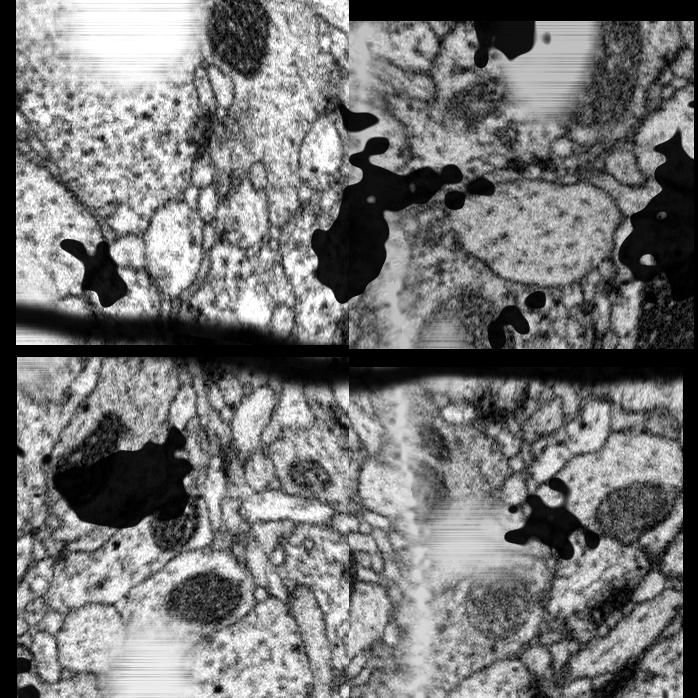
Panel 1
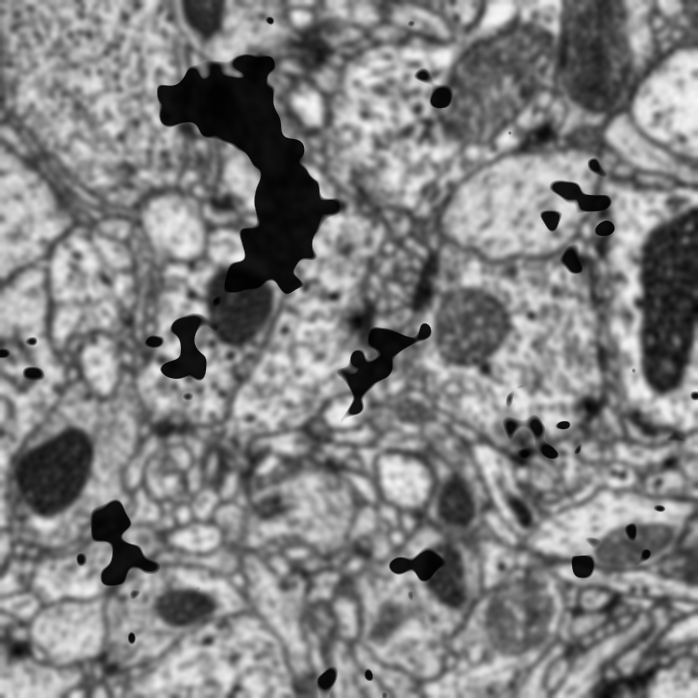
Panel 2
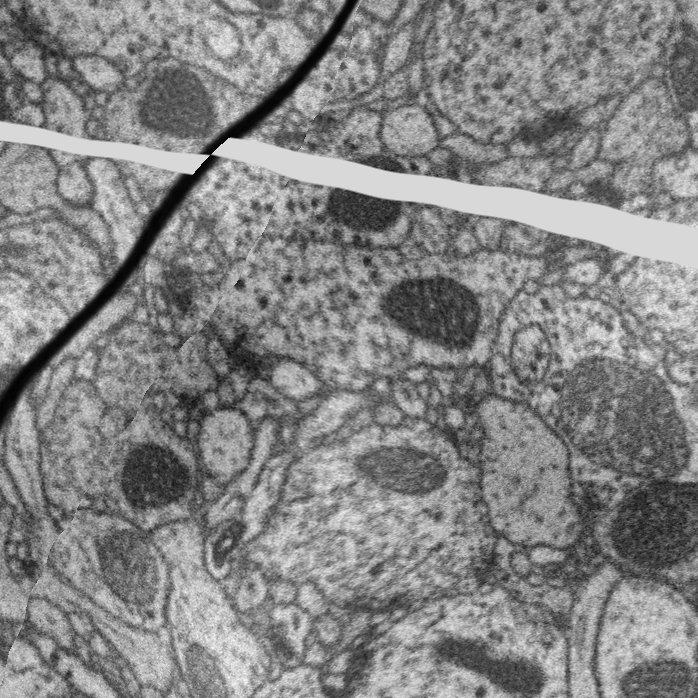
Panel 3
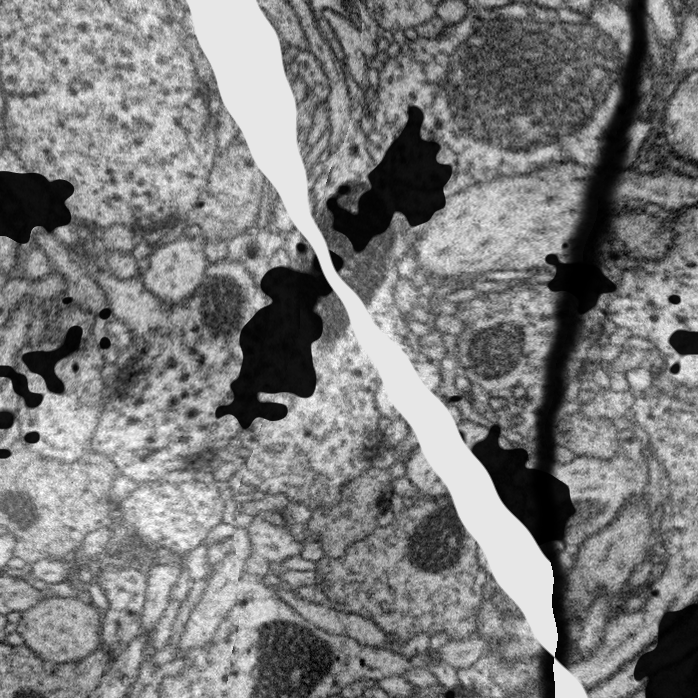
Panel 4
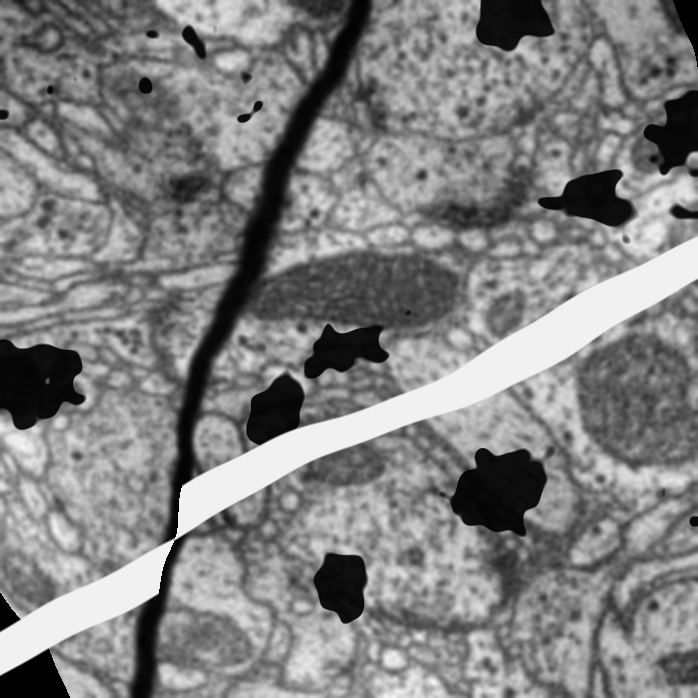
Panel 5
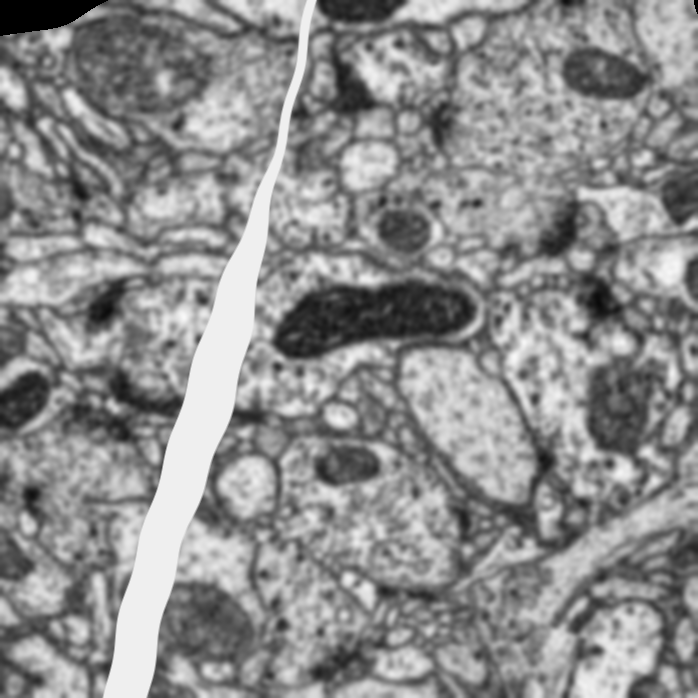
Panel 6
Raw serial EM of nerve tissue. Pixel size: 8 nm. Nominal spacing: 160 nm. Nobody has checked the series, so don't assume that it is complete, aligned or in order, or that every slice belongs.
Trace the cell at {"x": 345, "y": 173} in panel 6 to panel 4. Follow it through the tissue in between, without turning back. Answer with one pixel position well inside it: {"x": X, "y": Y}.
{"x": 176, "y": 271}

